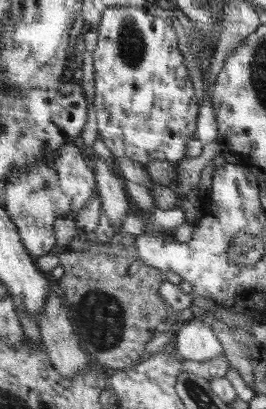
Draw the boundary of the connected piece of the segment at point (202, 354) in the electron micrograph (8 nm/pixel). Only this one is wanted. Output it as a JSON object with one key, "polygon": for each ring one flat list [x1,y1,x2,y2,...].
{"polygon":[[191,319,185,325,180,325,175,334,174,345,180,359,201,363,224,357,223,347,213,333,212,326,203,323,201,319]]}

